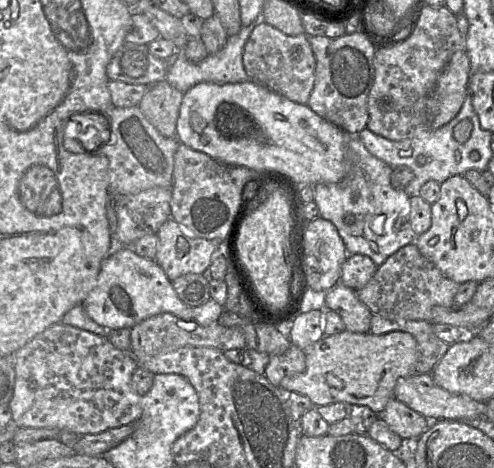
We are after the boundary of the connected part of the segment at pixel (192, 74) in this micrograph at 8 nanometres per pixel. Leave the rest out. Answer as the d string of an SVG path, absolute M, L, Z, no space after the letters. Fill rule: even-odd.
M263 12L261 19L257 19L249 26L242 26L237 34L228 36L221 50L214 54L208 54L208 56L200 62L192 62L185 56L178 57L175 63L168 67L165 79L182 93L187 92L191 87L200 82L237 83L248 80L249 77L243 64L244 47L254 27L261 22L265 22L263 20Z

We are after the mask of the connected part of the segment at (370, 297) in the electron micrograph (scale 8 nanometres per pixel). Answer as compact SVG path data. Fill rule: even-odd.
M411 243L399 249L379 266L373 278L366 286L356 291L356 294L373 315L391 321L424 320L430 322L432 308L452 306L459 287L460 284L444 276L431 261L421 254L415 243Z

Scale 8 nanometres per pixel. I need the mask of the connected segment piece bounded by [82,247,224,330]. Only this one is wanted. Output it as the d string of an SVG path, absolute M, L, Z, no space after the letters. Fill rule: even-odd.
M114 247L102 262L97 283L82 306L92 320L107 330L131 329L143 320L162 313L171 313L184 320L209 326L218 322L224 309L212 298L198 307L185 304L156 260L139 256L132 247Z

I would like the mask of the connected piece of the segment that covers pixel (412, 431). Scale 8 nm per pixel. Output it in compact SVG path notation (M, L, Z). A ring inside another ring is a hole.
M391 399L378 415L404 441L415 441L428 428L428 420L397 399Z

